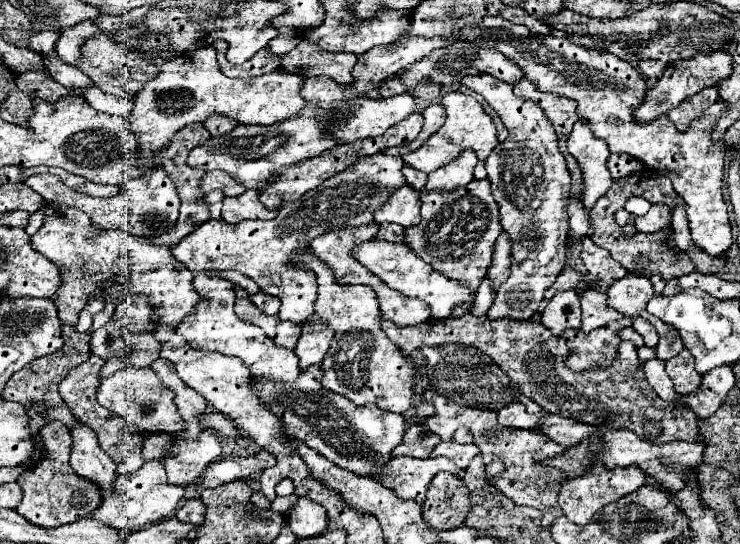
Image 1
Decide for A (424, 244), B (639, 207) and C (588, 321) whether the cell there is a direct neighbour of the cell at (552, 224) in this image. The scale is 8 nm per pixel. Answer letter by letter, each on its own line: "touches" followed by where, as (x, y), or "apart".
A: touches (496, 202)
B: apart
C: apart

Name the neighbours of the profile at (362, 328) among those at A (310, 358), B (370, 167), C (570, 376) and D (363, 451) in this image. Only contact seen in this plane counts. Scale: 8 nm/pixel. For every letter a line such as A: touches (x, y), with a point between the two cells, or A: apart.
A: touches (329, 344)
B: touches (313, 273)
C: touches (391, 340)
D: touches (350, 399)

